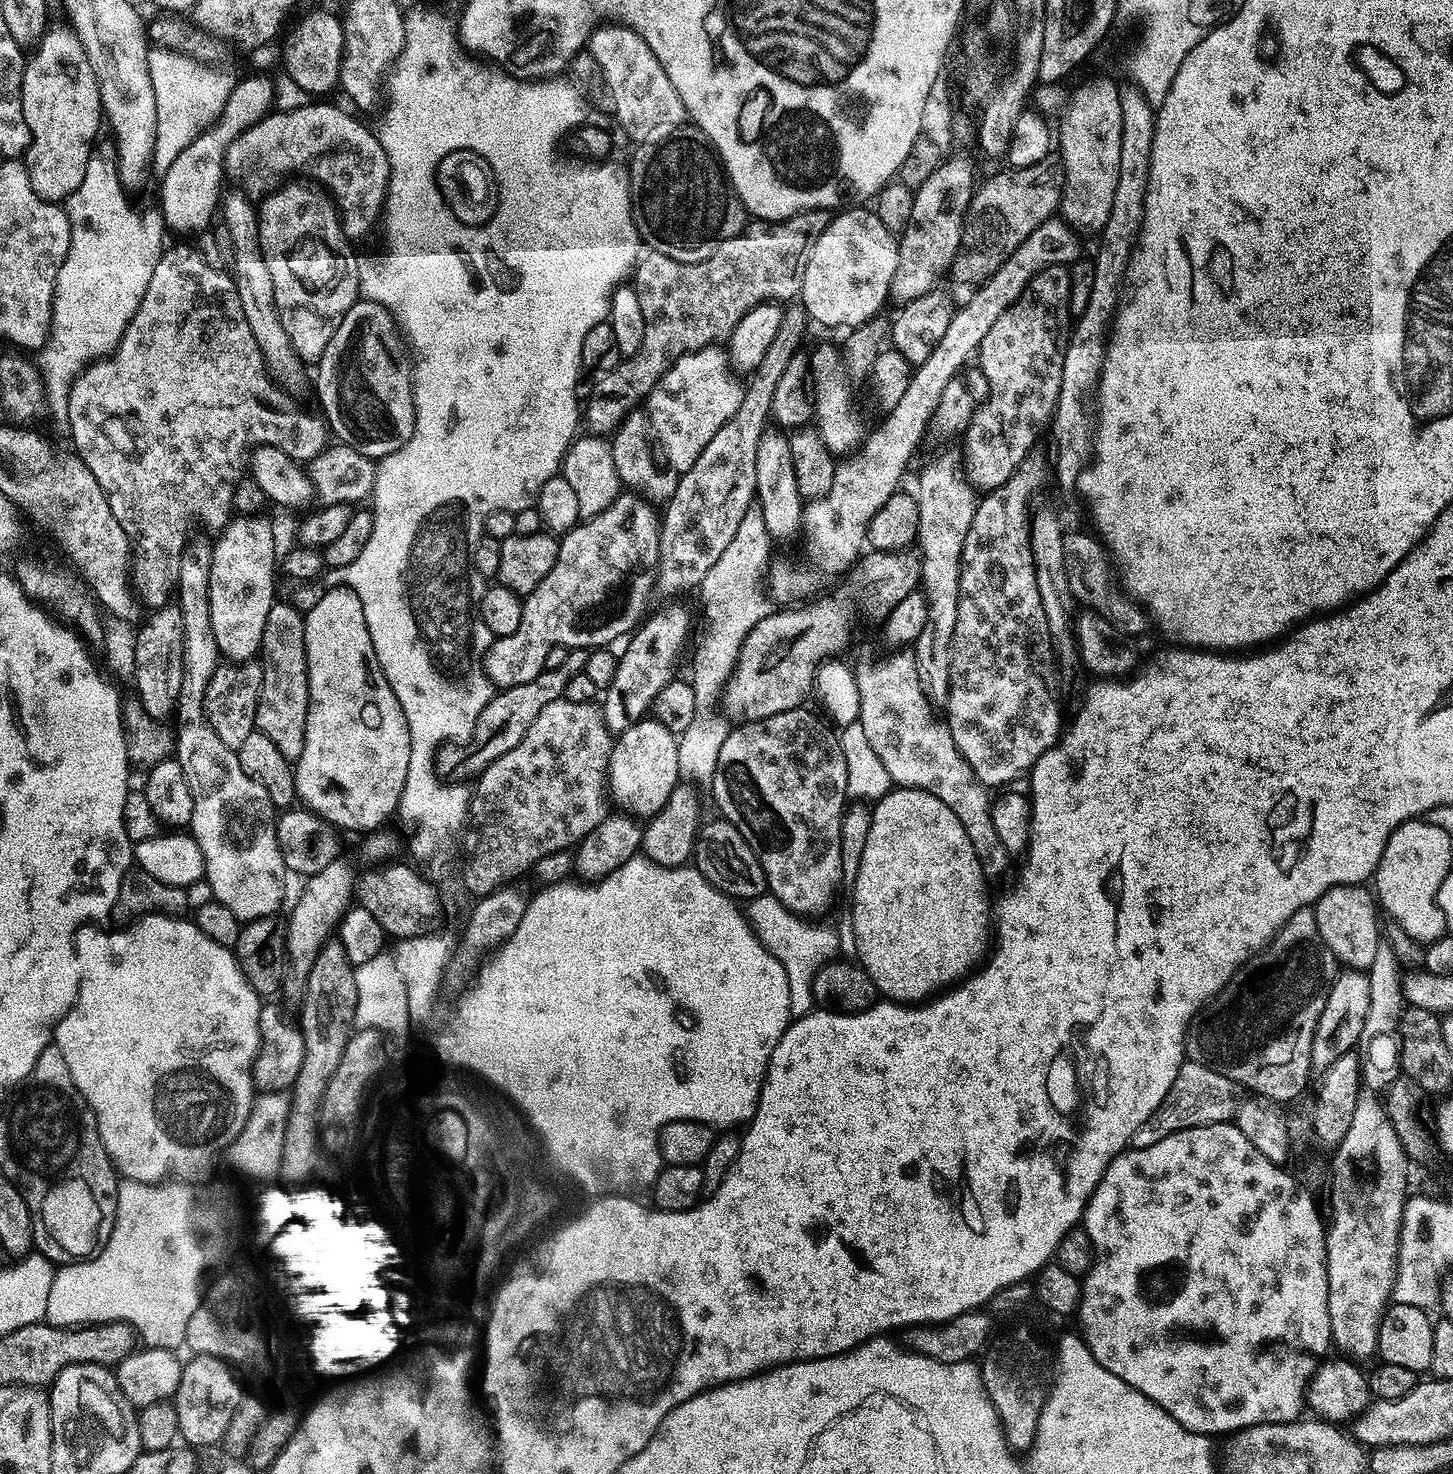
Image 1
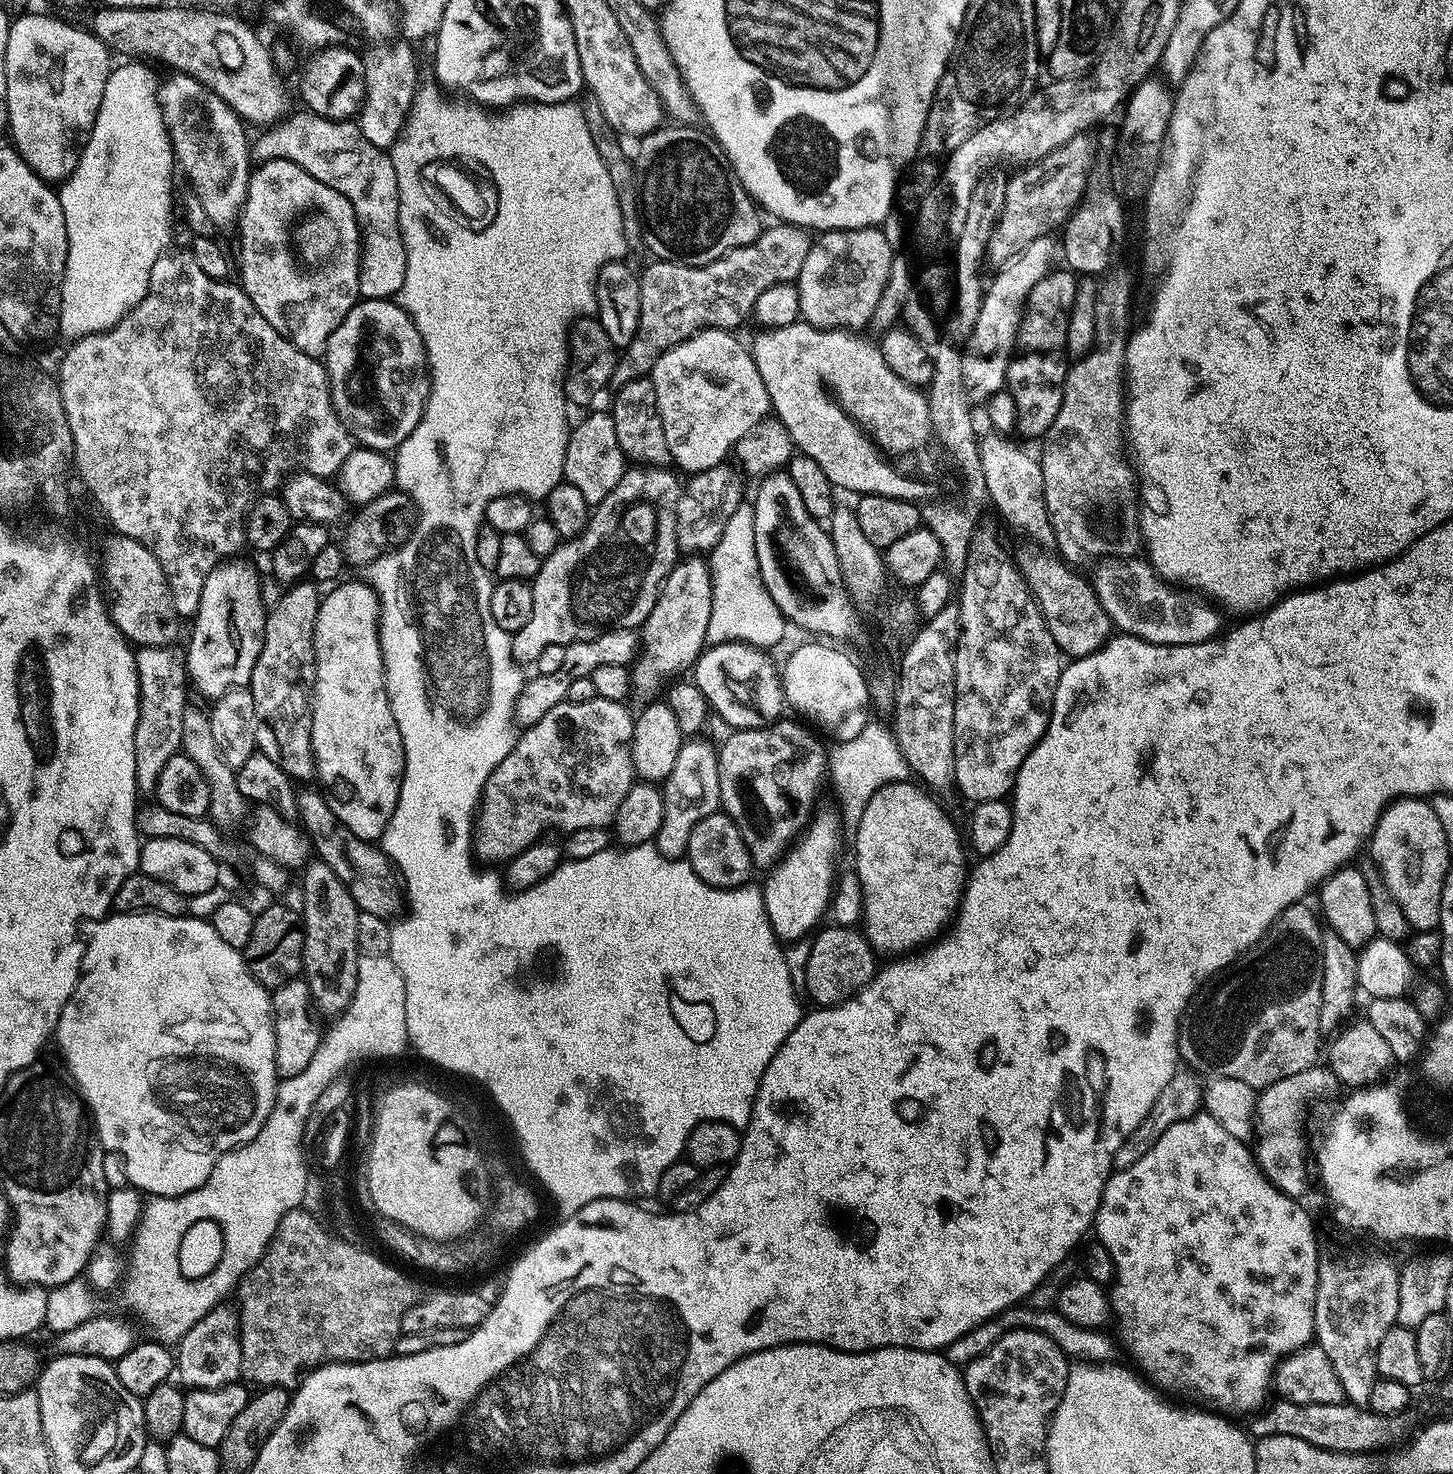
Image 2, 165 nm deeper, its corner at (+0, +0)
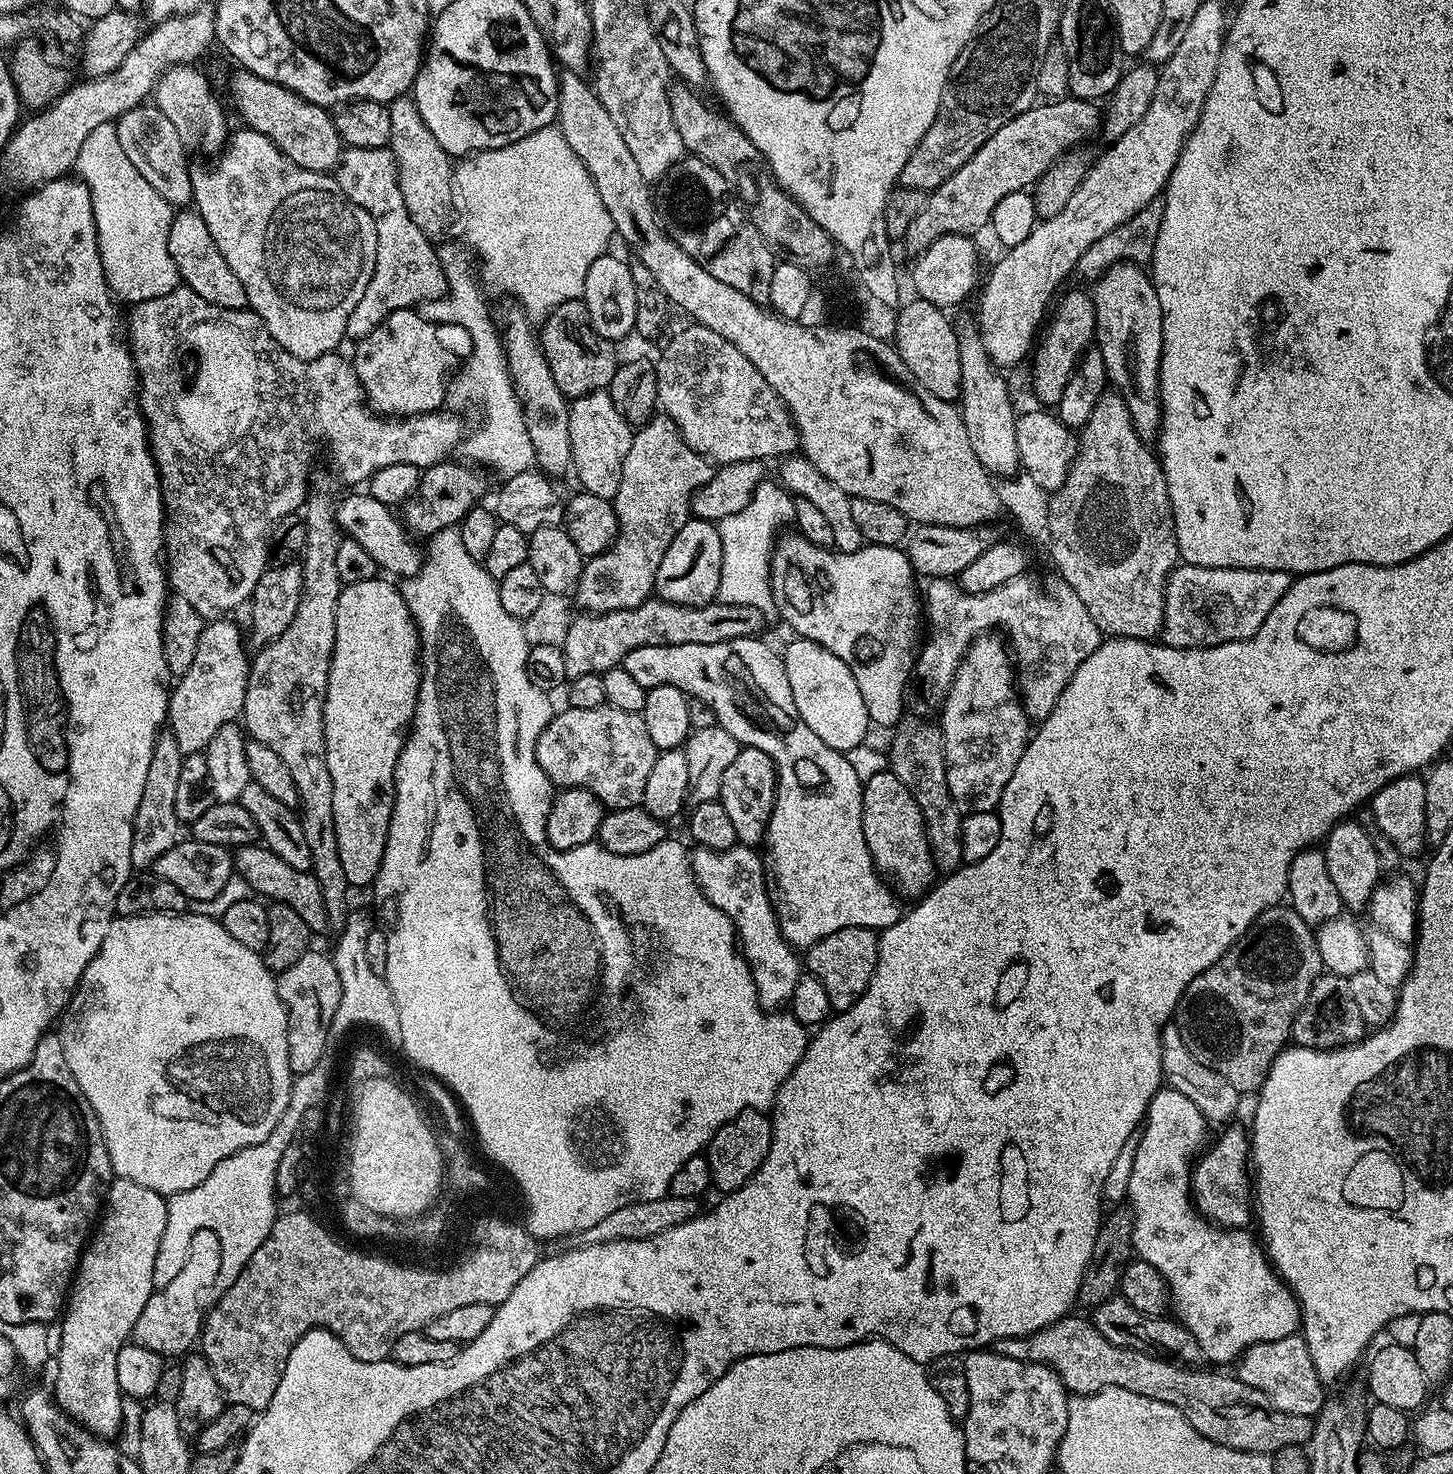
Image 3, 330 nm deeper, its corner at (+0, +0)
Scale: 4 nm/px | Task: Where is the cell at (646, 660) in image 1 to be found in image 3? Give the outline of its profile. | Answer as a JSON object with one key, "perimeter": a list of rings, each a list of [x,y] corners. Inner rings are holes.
{"perimeter":[[[689,518],[686,526],[674,534],[674,542],[662,554],[662,566],[658,566],[656,575],[655,595],[659,599],[677,604],[678,606],[702,606],[713,603],[718,597],[718,586],[722,578],[722,538],[719,527],[711,520],[698,520]]]}

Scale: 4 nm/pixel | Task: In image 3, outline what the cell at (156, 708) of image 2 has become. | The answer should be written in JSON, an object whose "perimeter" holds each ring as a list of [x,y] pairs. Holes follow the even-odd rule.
{"perimeter":[[[171,731],[159,733],[154,742],[154,754],[150,758],[150,770],[146,770],[146,786],[142,786],[142,802],[132,823],[130,842],[130,862],[141,869],[151,869],[181,839],[182,825],[178,814],[174,814],[174,797],[178,787],[178,773],[182,770],[185,753],[181,752],[178,742]]]}

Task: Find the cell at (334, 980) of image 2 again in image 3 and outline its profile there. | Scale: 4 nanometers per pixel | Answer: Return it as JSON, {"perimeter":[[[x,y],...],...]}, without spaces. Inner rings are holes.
{"perimeter":[[[309,491],[302,509],[304,525],[308,533],[302,553],[304,565],[304,593],[298,602],[298,614],[290,621],[290,626],[278,634],[269,644],[259,649],[251,659],[248,670],[248,685],[244,695],[242,724],[251,739],[270,746],[278,758],[286,762],[286,767],[294,777],[294,786],[300,795],[299,811],[302,813],[300,825],[306,834],[306,846],[310,846],[312,875],[322,890],[326,902],[329,925],[336,930],[343,929],[350,911],[346,874],[342,870],[342,858],[338,858],[338,834],[334,830],[334,786],[330,782],[330,770],[326,766],[326,742],[324,741],[324,699],[328,689],[328,671],[336,637],[336,611],[340,597],[341,583],[338,578],[338,546],[342,539],[340,523],[336,521],[337,497],[328,492]]]}

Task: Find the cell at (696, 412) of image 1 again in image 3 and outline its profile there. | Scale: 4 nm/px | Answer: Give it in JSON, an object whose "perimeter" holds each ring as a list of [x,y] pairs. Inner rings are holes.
{"perimeter":[[[692,322],[689,328],[684,328],[664,348],[660,360],[655,361],[656,377],[658,378],[658,394],[656,399],[663,415],[669,416],[678,426],[682,438],[687,444],[707,460],[717,465],[746,462],[747,460],[767,461],[768,456],[787,457],[800,447],[800,431],[792,421],[788,407],[782,398],[758,374],[758,370],[722,334],[714,334],[706,326]]]}

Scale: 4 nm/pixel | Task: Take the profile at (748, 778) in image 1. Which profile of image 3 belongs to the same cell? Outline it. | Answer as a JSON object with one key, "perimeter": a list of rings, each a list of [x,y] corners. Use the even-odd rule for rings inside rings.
{"perimeter":[[[741,747],[738,758],[730,762],[726,774],[722,774],[720,804],[726,806],[726,815],[734,825],[737,841],[756,846],[767,837],[770,814],[776,797],[776,764],[770,754],[757,748]]]}

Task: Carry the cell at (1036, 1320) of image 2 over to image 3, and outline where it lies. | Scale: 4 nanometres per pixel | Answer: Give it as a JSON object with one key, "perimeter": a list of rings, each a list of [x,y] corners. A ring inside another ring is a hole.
{"perimeter":[[[1076,1315],[1063,1316],[1028,1336],[997,1340],[994,1351],[1022,1362],[1048,1364],[1063,1378],[1069,1393],[1078,1396],[1089,1396],[1107,1388],[1121,1388],[1166,1402],[1181,1412],[1198,1434],[1234,1450],[1274,1454],[1283,1448],[1307,1445],[1312,1436],[1313,1417],[1278,1410],[1278,1406],[1274,1406],[1262,1390],[1246,1386],[1239,1376],[1223,1376],[1220,1370],[1196,1372],[1200,1370],[1181,1366],[1162,1356],[1114,1346],[1114,1342],[1106,1342],[1106,1338],[1102,1338],[1102,1334],[1098,1334],[1096,1327],[1085,1317],[1083,1320]]]}

